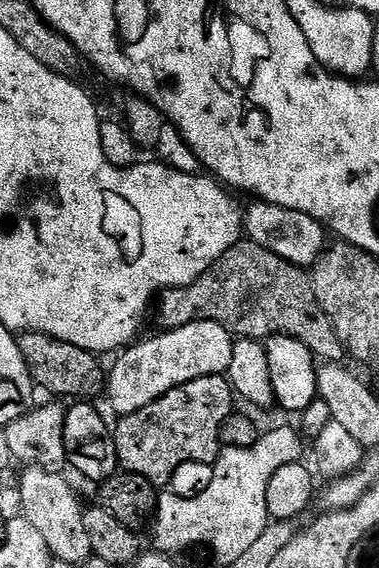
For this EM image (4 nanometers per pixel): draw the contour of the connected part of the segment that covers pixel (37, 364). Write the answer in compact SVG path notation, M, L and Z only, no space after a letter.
M25 331L17 338L16 344L22 353L22 361L26 361L26 369L30 373L37 388L49 391L49 396L64 397L69 395L72 401L96 401L106 391L106 367L99 363L97 356L86 349L78 349L78 345L70 345L70 341L62 341L58 337L50 337L46 333Z

